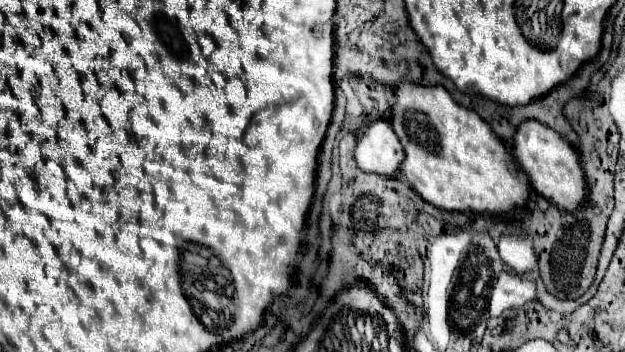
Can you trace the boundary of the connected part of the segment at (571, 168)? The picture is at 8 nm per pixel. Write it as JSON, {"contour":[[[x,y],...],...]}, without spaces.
{"contour":[[[525,120],[513,136],[513,154],[523,172],[529,176],[537,194],[549,202],[555,202],[557,206],[563,206],[563,210],[579,206],[579,198],[583,198],[583,170],[575,150],[563,136],[537,120]]]}

